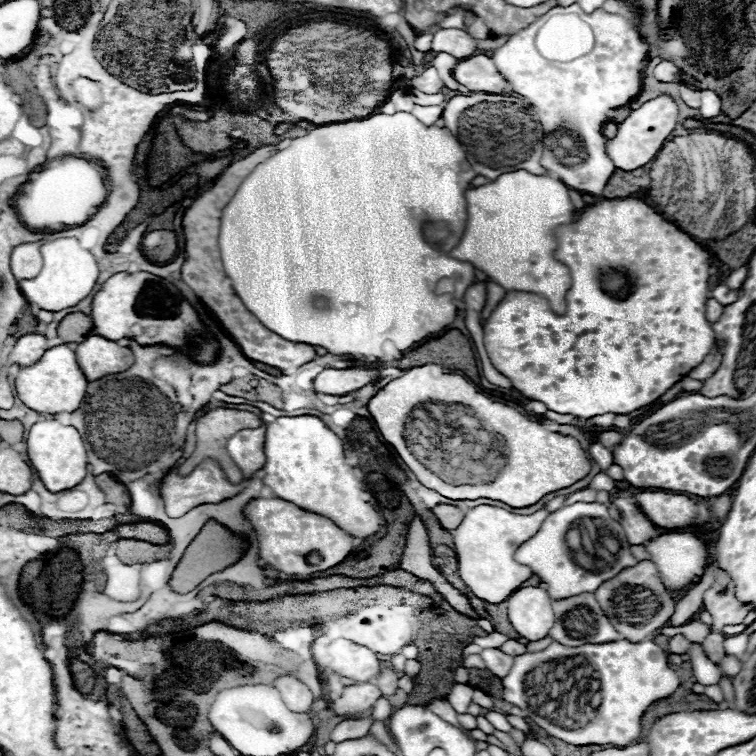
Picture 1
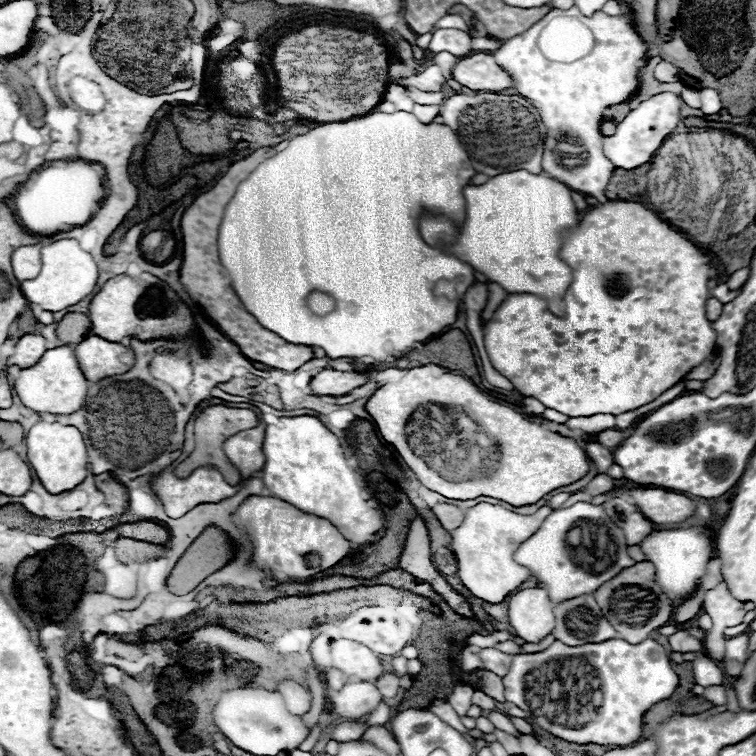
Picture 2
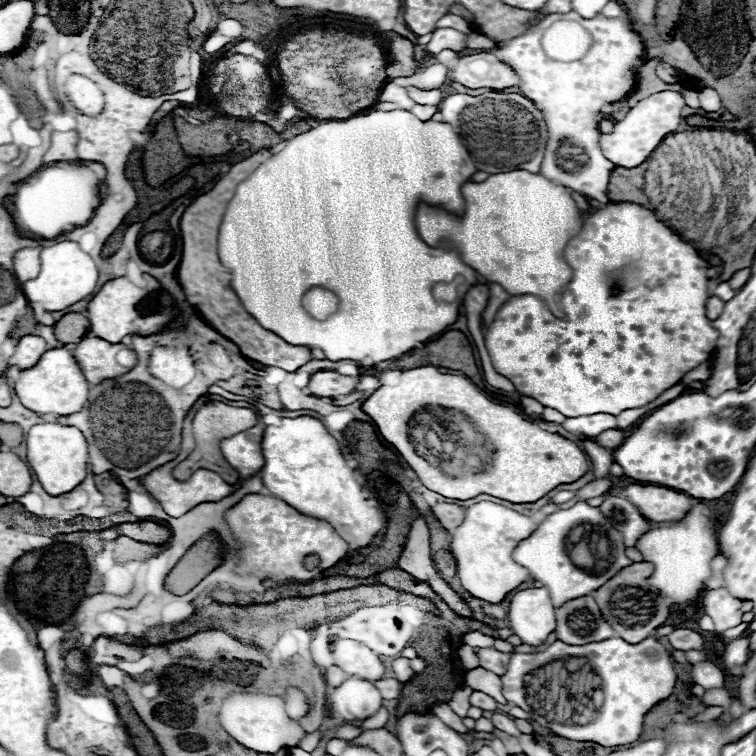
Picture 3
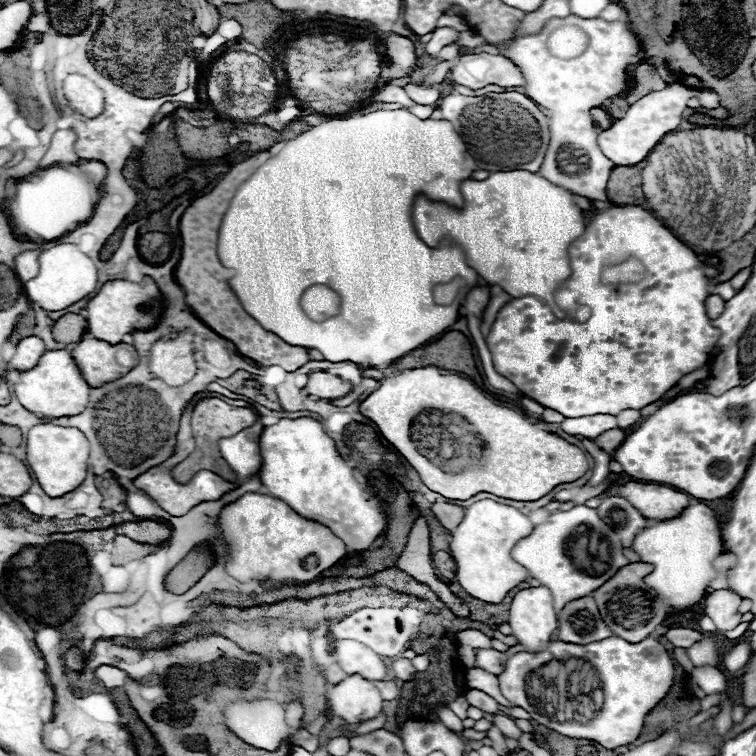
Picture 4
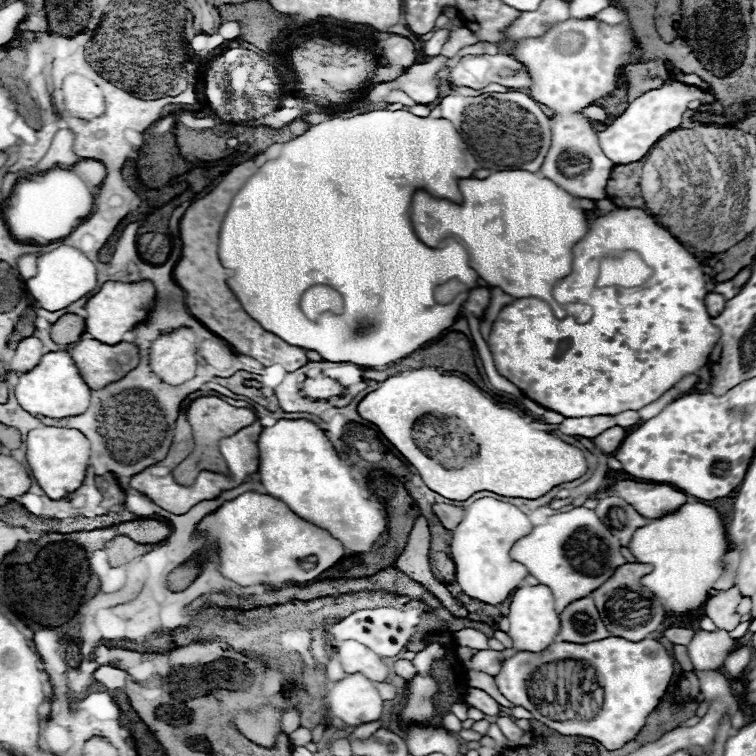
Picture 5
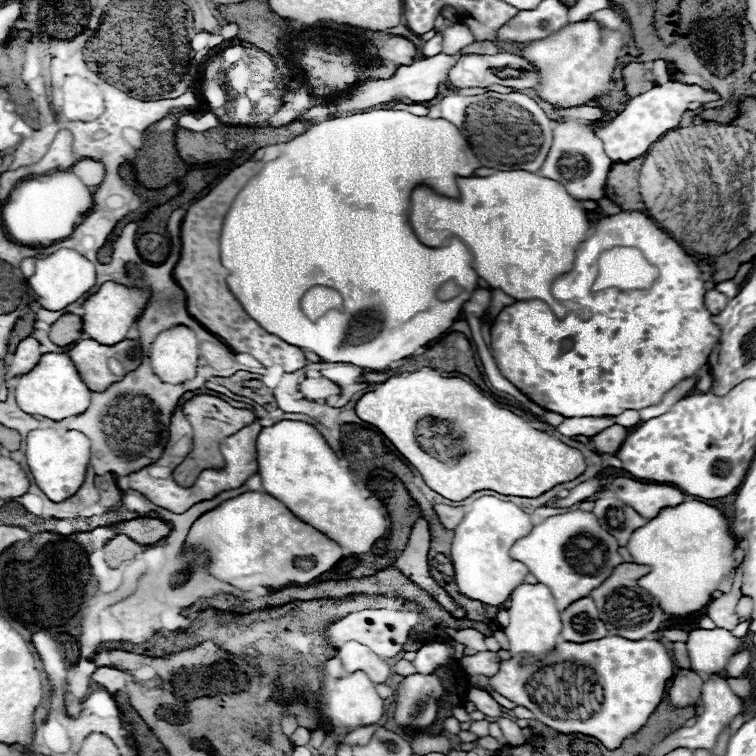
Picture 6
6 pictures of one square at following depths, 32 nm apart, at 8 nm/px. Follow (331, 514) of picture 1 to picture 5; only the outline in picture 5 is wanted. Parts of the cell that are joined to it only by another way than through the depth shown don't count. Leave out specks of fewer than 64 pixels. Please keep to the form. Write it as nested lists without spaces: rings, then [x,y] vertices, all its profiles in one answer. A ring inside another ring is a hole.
[[[278,420],[274,426],[264,428],[258,436],[258,456],[260,456],[260,468],[257,474],[262,480],[262,486],[266,492],[278,500],[282,500],[296,516],[302,520],[324,528],[330,536],[342,542],[346,548],[346,554],[362,554],[372,548],[372,544],[388,530],[388,518],[382,510],[374,508],[366,498],[362,498],[360,488],[356,480],[350,474],[350,468],[342,464],[336,450],[332,448],[330,440],[324,436],[324,432],[308,420]]]

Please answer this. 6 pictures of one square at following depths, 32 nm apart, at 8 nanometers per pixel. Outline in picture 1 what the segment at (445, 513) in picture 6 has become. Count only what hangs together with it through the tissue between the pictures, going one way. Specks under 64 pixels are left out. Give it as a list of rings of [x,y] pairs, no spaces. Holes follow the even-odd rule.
[[[444,504],[444,506],[436,506],[432,508],[432,512],[436,514],[436,518],[444,524],[446,530],[452,530],[458,526],[458,522],[464,518],[464,512],[456,506],[450,506],[450,504]]]

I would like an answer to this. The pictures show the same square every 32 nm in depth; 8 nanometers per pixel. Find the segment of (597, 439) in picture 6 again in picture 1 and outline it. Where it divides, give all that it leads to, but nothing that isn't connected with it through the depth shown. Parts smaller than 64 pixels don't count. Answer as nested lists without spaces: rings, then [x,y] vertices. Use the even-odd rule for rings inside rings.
[[[604,430],[604,432],[598,434],[598,442],[602,446],[606,446],[606,448],[612,448],[612,446],[622,442],[622,432],[618,432],[618,430]]]

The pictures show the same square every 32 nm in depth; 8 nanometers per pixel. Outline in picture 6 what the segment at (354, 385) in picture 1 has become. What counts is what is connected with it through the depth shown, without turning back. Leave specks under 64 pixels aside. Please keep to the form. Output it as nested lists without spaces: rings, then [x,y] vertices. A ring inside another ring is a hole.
[[[323,376],[306,378],[298,388],[306,400],[326,400],[328,396],[338,394],[338,386]]]

